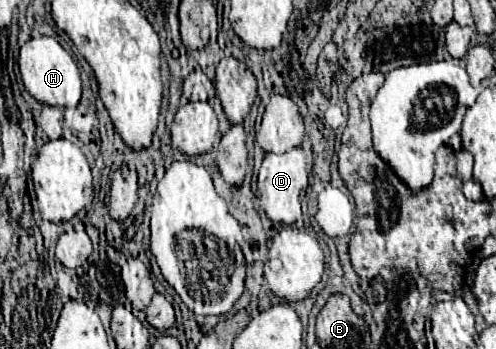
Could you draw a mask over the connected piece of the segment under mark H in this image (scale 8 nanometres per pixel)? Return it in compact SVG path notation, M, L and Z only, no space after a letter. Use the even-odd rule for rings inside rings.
M33 36L29 42L21 46L19 54L19 70L25 90L39 102L49 106L61 106L61 108L75 108L81 100L83 82L79 76L79 68L69 52L63 50L63 46L49 36Z

